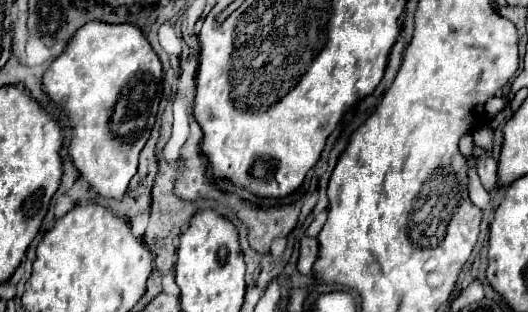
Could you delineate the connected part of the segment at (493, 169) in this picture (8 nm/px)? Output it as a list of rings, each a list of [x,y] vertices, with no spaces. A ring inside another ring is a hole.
[[[491,150],[477,158],[477,172],[479,172],[479,178],[481,178],[483,186],[487,190],[493,190],[495,182],[497,182],[497,162],[495,162]]]

